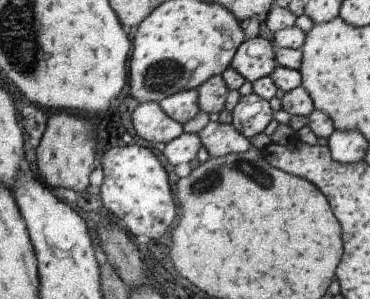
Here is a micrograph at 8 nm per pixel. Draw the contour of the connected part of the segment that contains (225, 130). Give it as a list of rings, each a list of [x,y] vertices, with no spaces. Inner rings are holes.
[[[210,121],[206,127],[197,133],[202,145],[212,157],[243,153],[252,147],[249,139],[240,134],[232,123]]]

